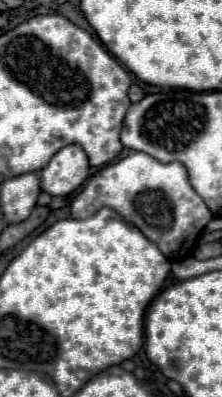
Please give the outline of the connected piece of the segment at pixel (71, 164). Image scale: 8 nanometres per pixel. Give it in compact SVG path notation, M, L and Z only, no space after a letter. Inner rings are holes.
M76 144L58 150L52 160L38 172L40 190L50 196L74 194L88 178L88 158Z

